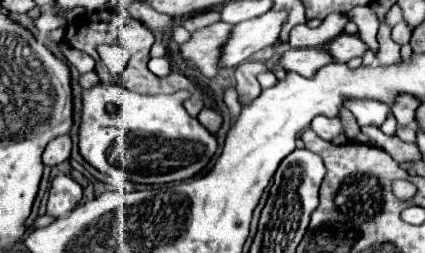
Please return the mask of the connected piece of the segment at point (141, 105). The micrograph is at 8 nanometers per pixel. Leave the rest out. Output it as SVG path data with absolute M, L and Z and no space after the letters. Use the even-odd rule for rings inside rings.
M97 83L95 87L85 89L81 93L81 103L83 109L79 123L79 153L89 165L93 165L101 173L105 173L105 161L109 161L111 165L117 163L127 173L131 183L153 185L183 181L197 175L217 151L217 139L195 117L185 111L185 107L175 95L139 95L119 83ZM107 103L115 103L119 111L115 115L107 115Z

